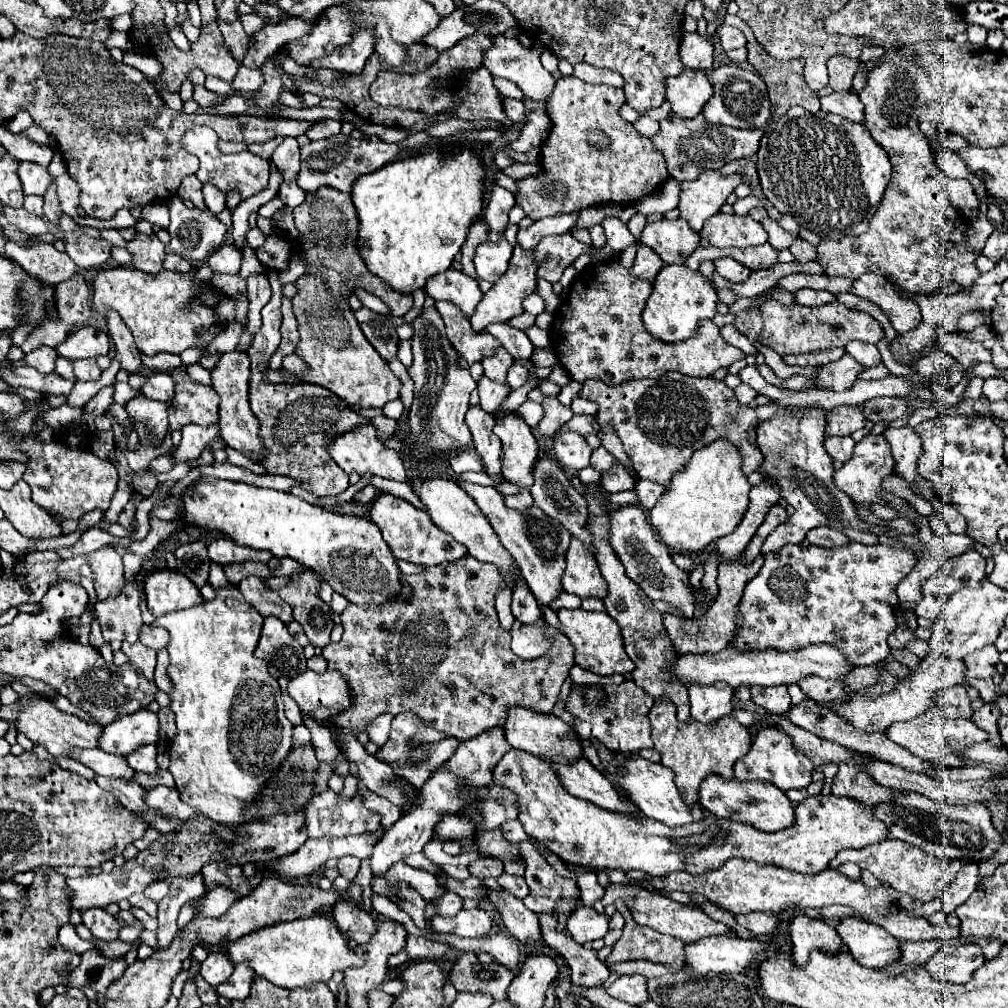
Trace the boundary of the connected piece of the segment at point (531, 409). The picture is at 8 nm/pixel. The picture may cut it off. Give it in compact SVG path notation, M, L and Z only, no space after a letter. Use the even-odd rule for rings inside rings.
M525 401L525 403L517 409L517 413L529 423L529 427L537 427L539 421L543 419L543 415L545 415L543 407L541 407L539 403L533 403L533 401Z

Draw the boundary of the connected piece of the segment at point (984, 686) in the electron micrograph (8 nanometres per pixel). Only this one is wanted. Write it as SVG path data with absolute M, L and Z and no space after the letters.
M985 645L983 649L967 655L965 663L967 663L965 683L975 687L985 703L991 703L995 699L995 695L1001 693L999 691L1001 685L995 685L993 679L991 679L991 675L997 669L997 663L999 663L997 647L995 645Z

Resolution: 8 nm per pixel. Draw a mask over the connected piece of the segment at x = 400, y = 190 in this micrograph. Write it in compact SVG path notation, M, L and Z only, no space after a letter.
M433 147L423 155L391 161L373 173L361 175L353 183L351 199L359 217L359 255L367 269L393 287L393 291L409 295L417 289L425 289L427 279L435 273L449 269L461 251L471 221L481 215L483 169L479 159L467 149L449 155L445 149L441 151L441 147Z

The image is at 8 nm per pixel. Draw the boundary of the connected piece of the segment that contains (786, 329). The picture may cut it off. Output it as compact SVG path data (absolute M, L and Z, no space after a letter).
M767 301L765 305L759 305L759 311L763 315L763 331L759 335L761 343L767 343L771 349L775 349L779 355L797 355L797 353L809 353L809 351L821 351L827 347L845 347L849 341L865 341L865 343L879 343L885 337L883 325L873 319L871 315L849 309L839 301L821 305L821 307L805 307L805 305L781 305L777 301Z

